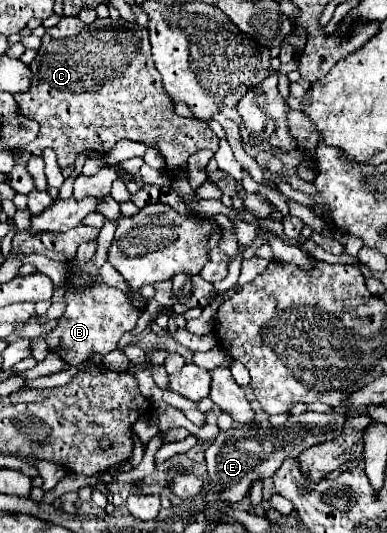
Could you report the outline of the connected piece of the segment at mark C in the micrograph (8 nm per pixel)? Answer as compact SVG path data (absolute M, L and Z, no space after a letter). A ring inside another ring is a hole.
M62 16L62 20L42 36L42 46L38 48L38 56L30 64L30 70L34 82L26 94L16 94L16 102L24 116L40 122L40 134L20 150L40 156L44 148L52 148L58 156L60 168L72 166L82 150L106 154L122 138L156 148L170 172L180 172L186 166L186 160L198 150L218 148L220 140L206 122L176 114L174 104L162 86L162 76L152 62L148 30L140 28L136 22L124 18L114 20L108 16L96 18L92 24L82 24L78 16Z

